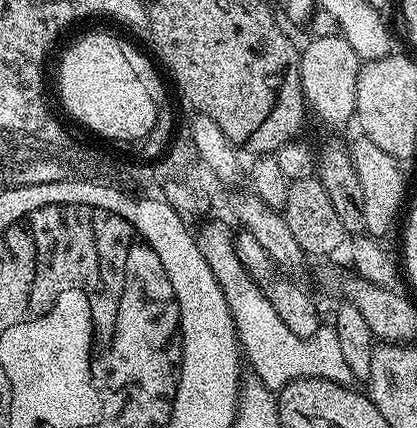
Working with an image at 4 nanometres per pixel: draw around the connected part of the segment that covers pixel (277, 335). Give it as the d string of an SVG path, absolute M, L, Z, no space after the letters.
M209 218L199 225L194 232L198 250L202 250L202 258L206 258L206 266L214 270L214 278L218 286L222 286L222 294L230 306L232 320L236 323L236 334L240 337L243 355L252 363L254 371L260 375L260 380L268 388L279 390L290 382L301 380L309 375L312 368L320 360L320 351L327 346L328 340L324 334L311 336L310 339L298 338L278 318L278 310L270 306L263 287L252 281L246 265L240 261L236 250L236 242L232 238L232 230L224 220Z

